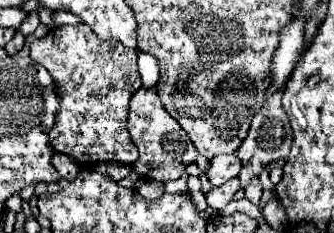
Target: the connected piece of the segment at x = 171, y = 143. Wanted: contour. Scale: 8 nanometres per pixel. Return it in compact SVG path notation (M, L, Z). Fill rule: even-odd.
M139 89L133 95L131 105L129 105L127 129L129 129L129 135L135 143L135 147L139 149L139 159L135 161L135 171L141 177L161 181L161 183L179 179L185 173L185 167L189 163L195 163L195 159L199 155L195 145L189 141L189 135L181 129L181 125L177 125L177 121L173 117L169 117L169 113L165 113L155 89Z

